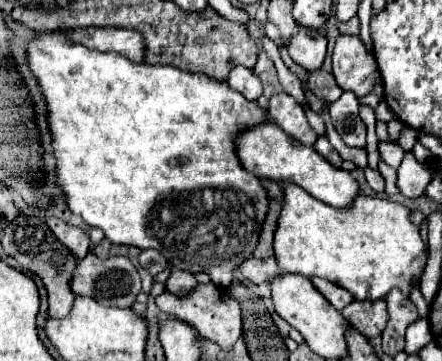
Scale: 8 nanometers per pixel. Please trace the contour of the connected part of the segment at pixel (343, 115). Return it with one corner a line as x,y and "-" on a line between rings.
343,92
343,96
329,106
329,114
347,146
365,146
365,124
359,118
359,102
355,94

